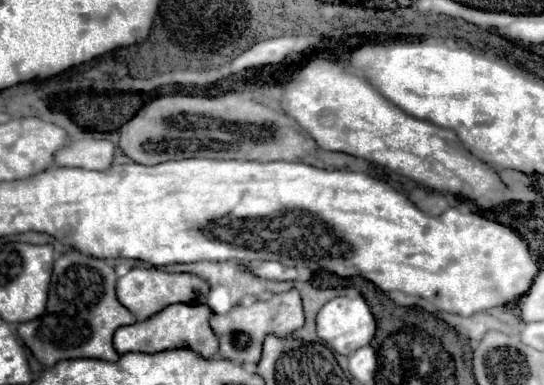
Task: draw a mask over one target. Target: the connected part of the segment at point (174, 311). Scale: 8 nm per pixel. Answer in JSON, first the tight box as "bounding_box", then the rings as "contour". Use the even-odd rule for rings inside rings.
{"bounding_box":[114,305,218,357],"contour":[[[172,305],[164,307],[164,311],[158,311],[152,315],[152,319],[138,321],[134,325],[126,325],[116,329],[114,333],[114,349],[124,355],[130,351],[142,351],[142,353],[156,353],[164,349],[174,347],[190,347],[198,351],[202,357],[212,357],[218,351],[218,339],[214,331],[208,325],[212,311],[206,305]]]}

